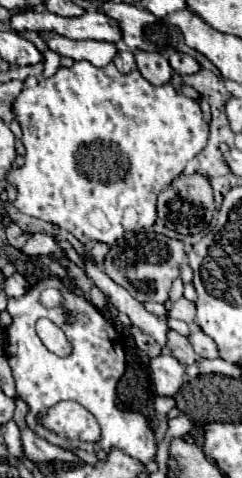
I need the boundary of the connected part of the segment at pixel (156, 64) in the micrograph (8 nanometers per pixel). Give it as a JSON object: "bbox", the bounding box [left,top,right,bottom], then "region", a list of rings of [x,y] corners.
{"bbox":[136,51,174,83],"region":[[[138,51],[136,53],[136,65],[138,71],[142,73],[144,79],[150,79],[150,83],[168,83],[174,75],[174,69],[170,67],[168,59],[164,59],[158,53],[148,53],[148,51]]]}

